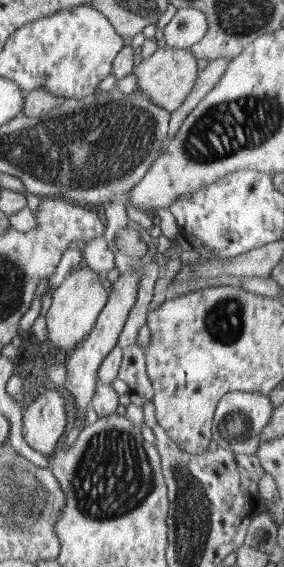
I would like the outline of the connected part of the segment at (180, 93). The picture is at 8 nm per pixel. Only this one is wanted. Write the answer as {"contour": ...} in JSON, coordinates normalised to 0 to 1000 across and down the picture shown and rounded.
{"contour":[[[581,81],[556,85],[521,102],[504,102],[468,122],[489,159],[563,190],[592,198],[620,198],[655,176],[697,134],[694,102],[665,86],[606,86]]]}

